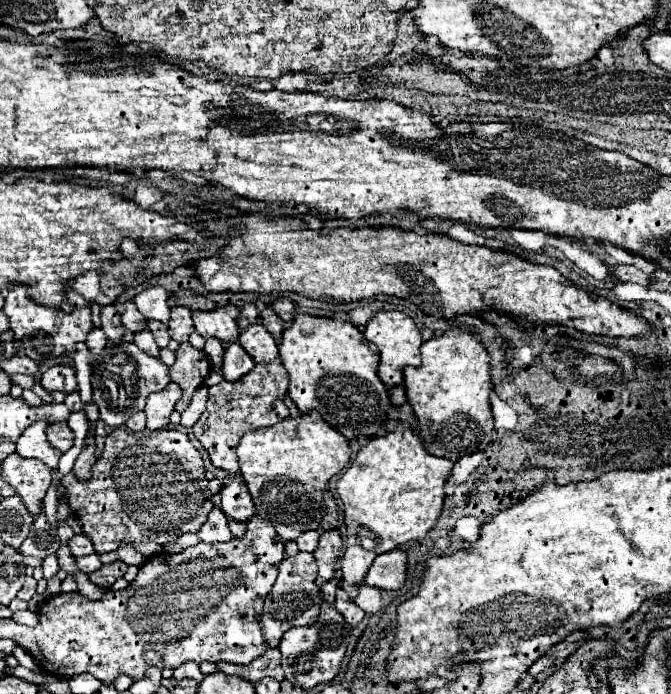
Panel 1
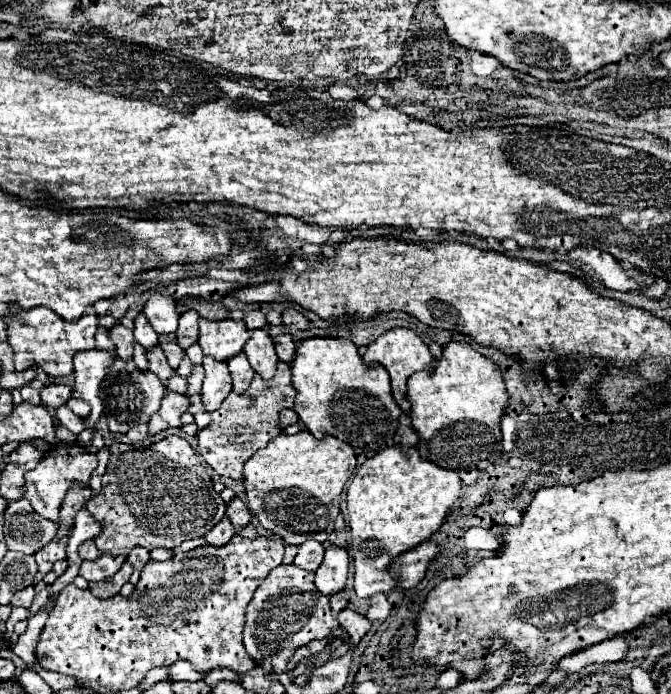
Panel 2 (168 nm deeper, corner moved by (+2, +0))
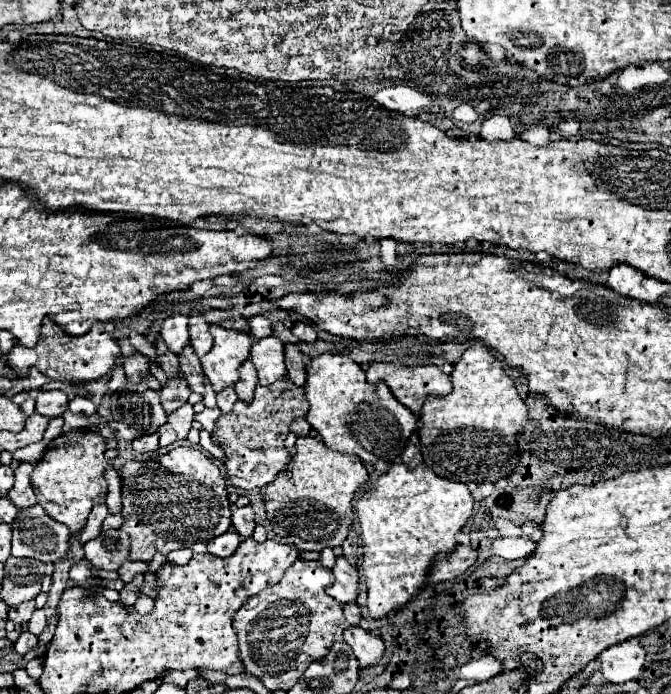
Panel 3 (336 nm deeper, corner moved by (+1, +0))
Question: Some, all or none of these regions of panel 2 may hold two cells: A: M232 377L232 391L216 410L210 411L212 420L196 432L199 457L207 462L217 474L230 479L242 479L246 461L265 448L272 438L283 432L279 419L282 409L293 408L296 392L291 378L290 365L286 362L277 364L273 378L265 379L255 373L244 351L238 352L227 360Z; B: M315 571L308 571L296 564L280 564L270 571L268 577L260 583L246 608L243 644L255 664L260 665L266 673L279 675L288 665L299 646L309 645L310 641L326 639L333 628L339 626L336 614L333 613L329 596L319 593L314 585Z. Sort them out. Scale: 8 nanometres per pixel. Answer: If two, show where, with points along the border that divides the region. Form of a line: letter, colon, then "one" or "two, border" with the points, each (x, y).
A: two, border (255, 373), (244, 391), (241, 393), (232, 391)
B: one

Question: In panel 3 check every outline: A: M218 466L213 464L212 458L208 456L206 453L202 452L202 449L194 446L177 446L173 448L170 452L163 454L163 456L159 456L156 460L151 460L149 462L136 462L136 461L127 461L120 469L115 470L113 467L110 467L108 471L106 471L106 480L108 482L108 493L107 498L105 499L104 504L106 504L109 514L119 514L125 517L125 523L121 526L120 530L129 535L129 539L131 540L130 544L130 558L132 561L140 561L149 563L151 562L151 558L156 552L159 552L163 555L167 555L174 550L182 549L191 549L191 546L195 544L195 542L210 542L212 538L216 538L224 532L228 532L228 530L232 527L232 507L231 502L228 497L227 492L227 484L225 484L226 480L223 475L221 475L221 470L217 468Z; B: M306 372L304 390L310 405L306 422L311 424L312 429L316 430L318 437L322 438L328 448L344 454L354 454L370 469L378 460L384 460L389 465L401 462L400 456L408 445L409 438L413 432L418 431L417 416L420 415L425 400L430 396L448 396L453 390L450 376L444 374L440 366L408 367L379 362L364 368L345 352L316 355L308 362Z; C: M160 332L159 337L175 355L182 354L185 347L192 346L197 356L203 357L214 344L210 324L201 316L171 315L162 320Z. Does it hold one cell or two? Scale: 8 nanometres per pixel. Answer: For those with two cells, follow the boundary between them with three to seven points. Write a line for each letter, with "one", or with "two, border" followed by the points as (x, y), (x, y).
A: two, border (118, 470), (121, 486), (120, 512)
B: two, border (365, 368), (365, 377), (371, 383), (381, 381), (406, 407), (417, 415)
C: two, border (190, 317), (187, 327), (190, 345)

